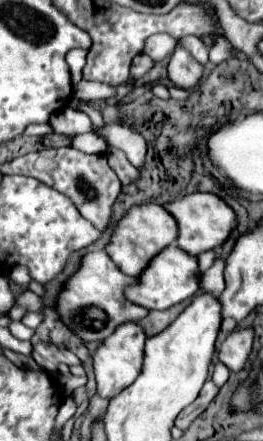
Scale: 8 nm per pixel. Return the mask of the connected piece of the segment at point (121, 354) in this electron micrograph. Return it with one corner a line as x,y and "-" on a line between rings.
135,322
121,324
107,340
103,340
103,344
93,354
93,370
97,378
99,396
105,396
107,400
111,400
119,392
123,392
123,388
131,386
137,380
143,368
143,344
145,344
145,332

